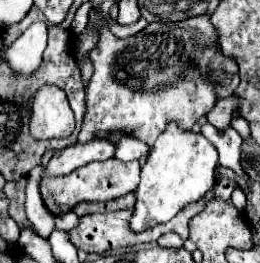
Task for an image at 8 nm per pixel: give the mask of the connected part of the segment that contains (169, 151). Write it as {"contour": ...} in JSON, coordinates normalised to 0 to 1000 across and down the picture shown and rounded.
{"contour":[[[650,471],[635,510],[619,510],[573,570],[565,616],[542,639],[542,692],[519,722],[519,783],[496,867],[512,882],[573,875],[658,837],[719,776],[773,760],[827,700],[827,639],[835,570],[773,510],[696,494],[681,471]]]}

